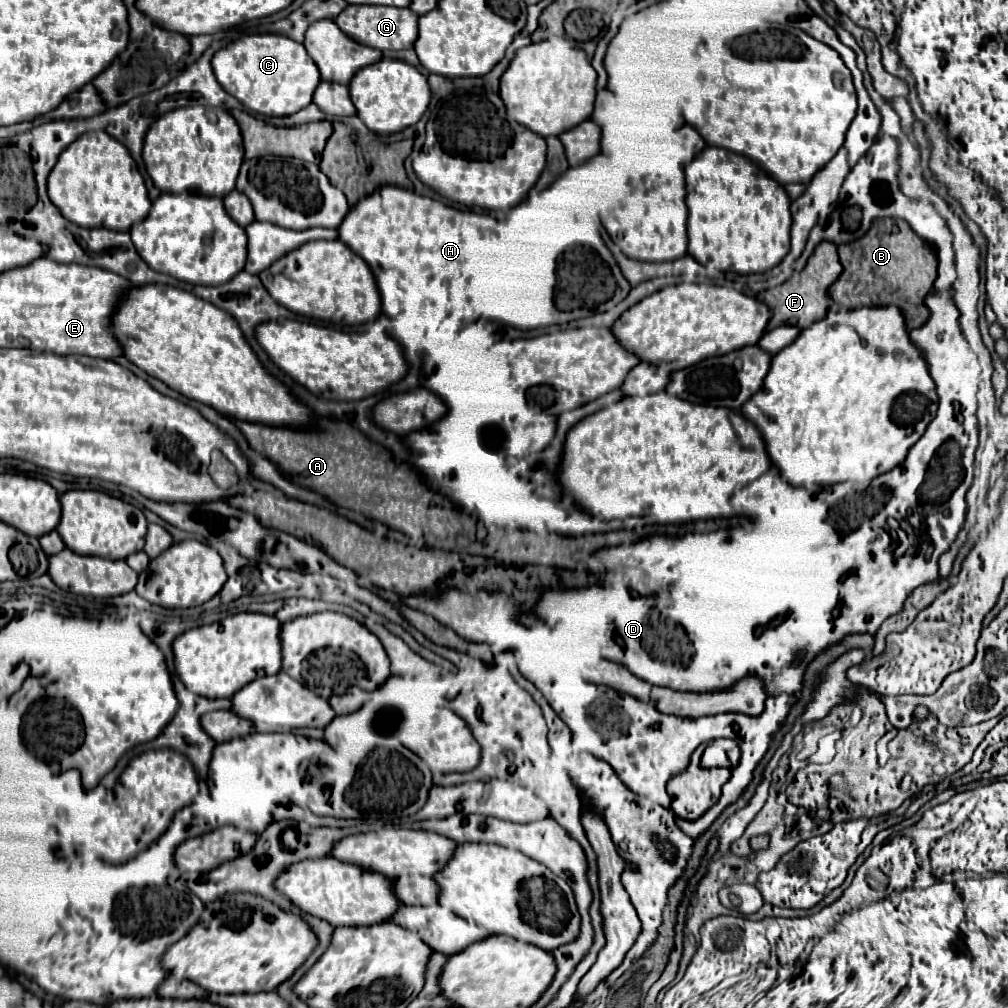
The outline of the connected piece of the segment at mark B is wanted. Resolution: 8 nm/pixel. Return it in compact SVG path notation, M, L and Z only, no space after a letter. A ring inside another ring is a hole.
M882 217L872 221L868 233L852 243L838 247L842 275L830 287L834 305L854 309L858 305L896 305L906 317L908 331L918 329L930 317L924 297L932 291L936 279L936 251L920 239L904 219Z

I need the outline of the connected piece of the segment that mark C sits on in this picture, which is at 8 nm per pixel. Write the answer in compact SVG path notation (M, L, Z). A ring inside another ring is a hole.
M246 35L224 49L216 51L212 57L212 69L222 89L236 97L248 109L278 117L292 115L312 101L314 89L320 83L320 73L316 63L308 57L302 43L296 43L284 35Z

